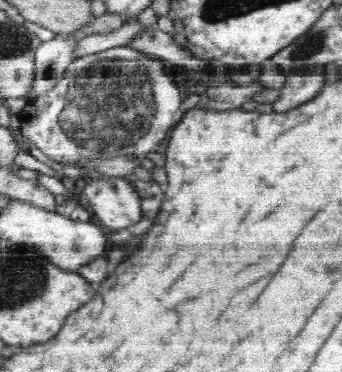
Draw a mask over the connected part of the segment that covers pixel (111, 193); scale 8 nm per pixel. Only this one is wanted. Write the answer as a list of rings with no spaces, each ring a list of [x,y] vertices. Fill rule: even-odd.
[[[103,176],[76,189],[108,233],[125,230],[143,219],[138,190],[126,178]]]

